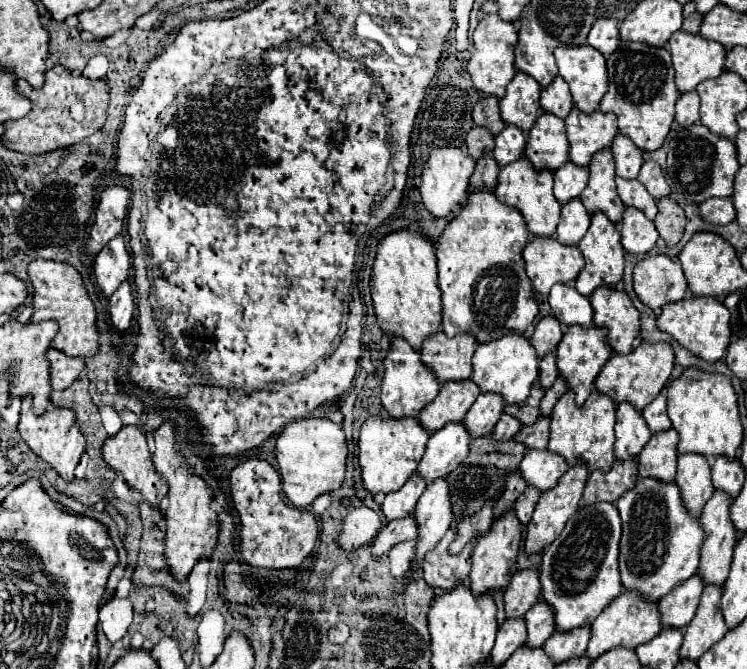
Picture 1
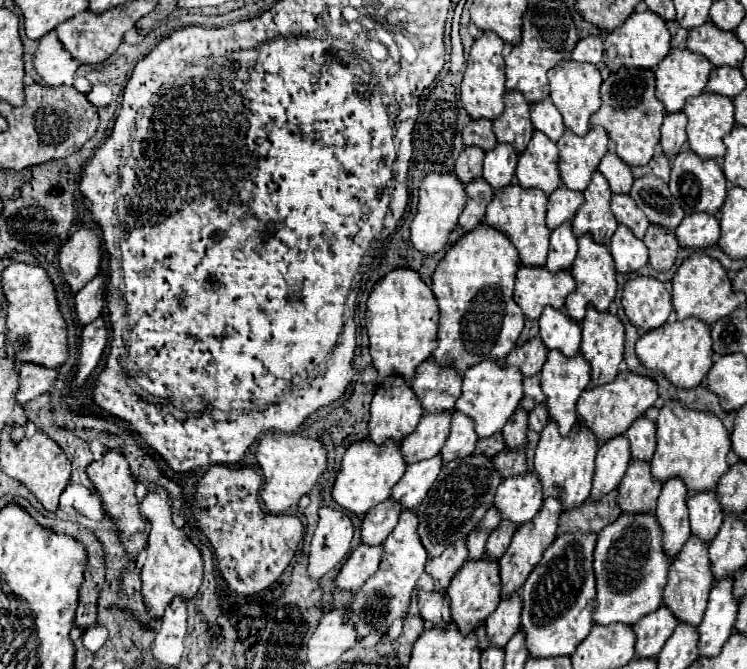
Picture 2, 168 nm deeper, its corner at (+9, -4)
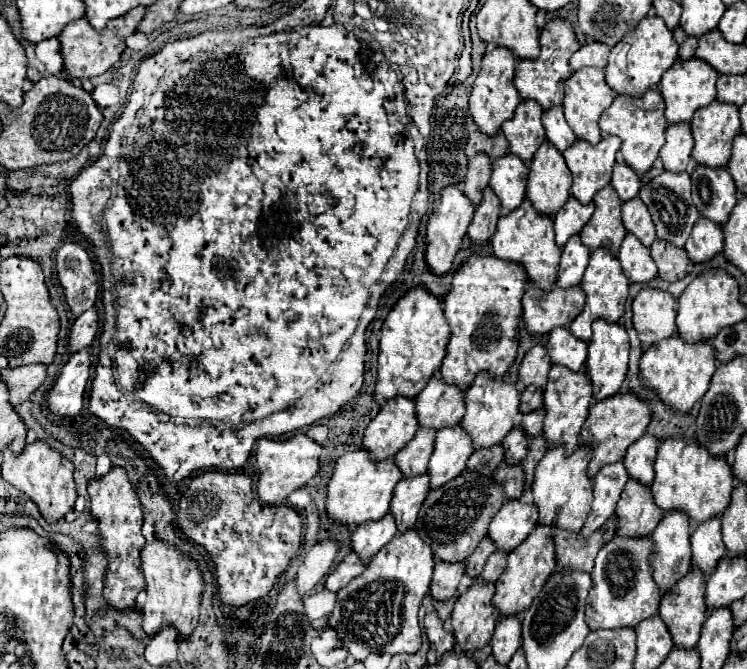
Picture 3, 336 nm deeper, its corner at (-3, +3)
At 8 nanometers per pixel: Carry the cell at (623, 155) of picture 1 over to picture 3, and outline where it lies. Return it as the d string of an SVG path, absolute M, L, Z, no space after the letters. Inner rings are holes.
M624 163L614 165L614 175L612 175L612 185L622 201L628 201L638 195L640 191L640 177L636 175L634 169L628 169Z

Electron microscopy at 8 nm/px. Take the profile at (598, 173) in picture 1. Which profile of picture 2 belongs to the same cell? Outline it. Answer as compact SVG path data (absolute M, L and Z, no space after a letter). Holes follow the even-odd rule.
M594 172L590 186L584 190L584 204L580 206L580 212L572 220L572 232L576 238L590 234L596 244L610 244L612 234L618 228L616 218L610 210L610 188L604 176L600 172Z

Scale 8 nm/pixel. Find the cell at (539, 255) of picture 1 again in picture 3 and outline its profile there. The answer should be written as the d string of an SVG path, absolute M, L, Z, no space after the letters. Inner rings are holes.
M528 285L522 303L526 329L530 335L542 335L560 325L568 327L576 319L584 309L584 291L580 285L568 289L554 285L548 293L540 293L540 289Z

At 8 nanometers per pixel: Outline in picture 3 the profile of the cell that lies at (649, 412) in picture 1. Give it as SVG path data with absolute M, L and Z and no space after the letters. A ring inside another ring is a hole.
M644 435L636 443L630 445L624 457L624 465L628 475L642 481L644 485L652 485L654 481L654 459L658 451L658 439L654 435Z

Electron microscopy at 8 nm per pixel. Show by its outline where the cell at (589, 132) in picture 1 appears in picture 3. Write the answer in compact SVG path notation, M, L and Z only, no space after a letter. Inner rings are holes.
M604 137L598 145L576 141L564 151L564 159L572 171L572 195L580 203L590 203L594 193L610 183L612 165L620 149L618 137Z

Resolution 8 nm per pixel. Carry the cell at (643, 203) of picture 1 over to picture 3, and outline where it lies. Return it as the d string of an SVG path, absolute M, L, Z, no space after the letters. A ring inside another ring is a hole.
M634 197L632 201L624 201L622 221L624 221L624 227L630 233L634 233L646 247L650 247L652 241L656 239L656 229L652 225L652 217L648 213L648 207L638 197Z

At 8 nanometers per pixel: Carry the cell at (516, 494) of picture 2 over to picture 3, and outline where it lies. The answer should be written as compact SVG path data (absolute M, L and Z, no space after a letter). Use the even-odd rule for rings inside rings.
M504 501L496 517L488 527L488 535L498 549L512 551L520 545L538 525L538 509L534 503L522 501Z

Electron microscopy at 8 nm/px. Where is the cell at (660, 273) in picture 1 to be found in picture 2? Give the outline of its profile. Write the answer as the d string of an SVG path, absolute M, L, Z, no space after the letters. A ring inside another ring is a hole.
M636 276L626 282L622 292L622 308L640 332L650 332L664 326L674 314L666 286L656 278L646 276Z

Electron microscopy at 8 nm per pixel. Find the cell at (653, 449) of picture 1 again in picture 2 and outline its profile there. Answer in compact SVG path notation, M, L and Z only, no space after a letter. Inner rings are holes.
M630 462L624 478L618 484L618 506L622 514L644 514L656 510L656 500L662 486L648 476L648 464Z

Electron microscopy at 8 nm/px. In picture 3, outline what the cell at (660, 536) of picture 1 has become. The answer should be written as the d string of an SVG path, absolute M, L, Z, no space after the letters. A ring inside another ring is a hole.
M614 537L596 555L592 571L592 589L588 595L586 619L588 627L594 629L616 629L636 627L640 621L658 613L660 587L652 579L652 537Z

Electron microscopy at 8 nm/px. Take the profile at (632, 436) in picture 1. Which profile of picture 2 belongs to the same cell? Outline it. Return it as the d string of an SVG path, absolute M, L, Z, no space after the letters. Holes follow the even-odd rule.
M616 436L612 438L612 442L602 444L596 454L596 468L594 468L590 498L598 502L602 496L612 492L622 480L624 468L628 468L628 464L630 464L628 440L624 440L624 436Z

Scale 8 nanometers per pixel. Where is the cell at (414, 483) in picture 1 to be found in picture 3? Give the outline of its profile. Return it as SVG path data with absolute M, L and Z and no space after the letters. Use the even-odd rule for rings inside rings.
M388 513L380 521L366 521L366 523L362 523L352 533L352 549L362 557L362 561L368 561L394 535L396 535L396 521L392 521L392 513Z

